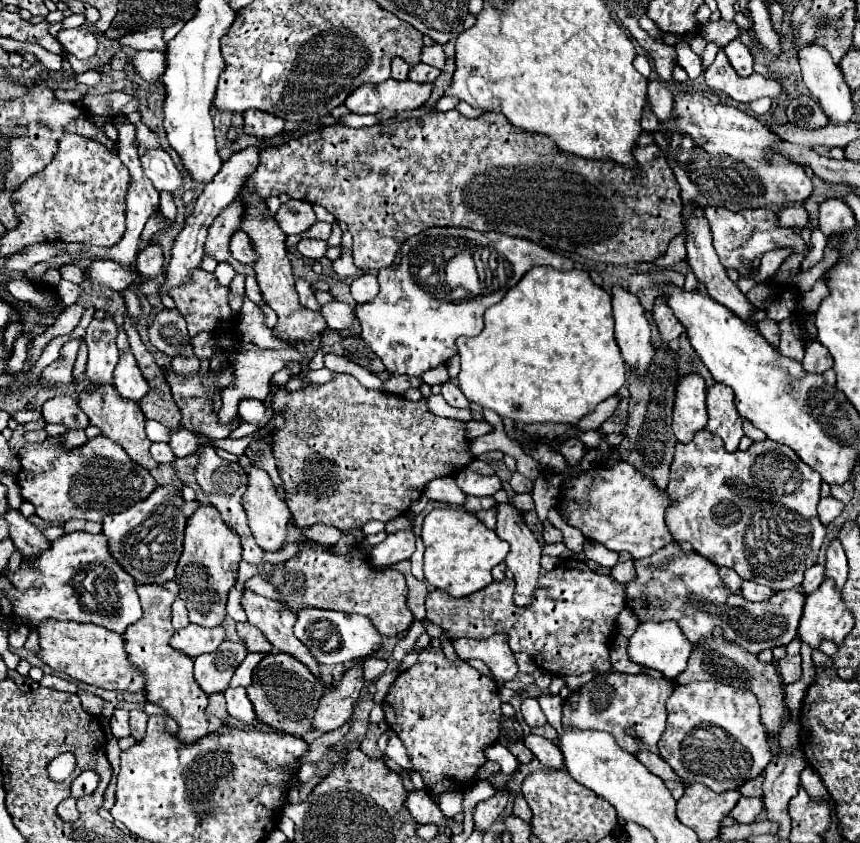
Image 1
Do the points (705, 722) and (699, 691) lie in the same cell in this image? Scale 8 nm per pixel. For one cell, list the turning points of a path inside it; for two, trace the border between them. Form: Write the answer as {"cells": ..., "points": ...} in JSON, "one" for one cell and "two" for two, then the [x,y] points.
{"cells":"one","points":[[702,707]]}

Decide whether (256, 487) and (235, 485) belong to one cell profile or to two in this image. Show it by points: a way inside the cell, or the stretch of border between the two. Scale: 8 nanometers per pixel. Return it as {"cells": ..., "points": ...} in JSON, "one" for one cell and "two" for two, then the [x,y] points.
{"cells":"two","points":[[248,471],[247,490],[243,494],[242,505],[247,513],[247,522],[250,526],[251,534],[253,534],[255,542],[264,552]]}

